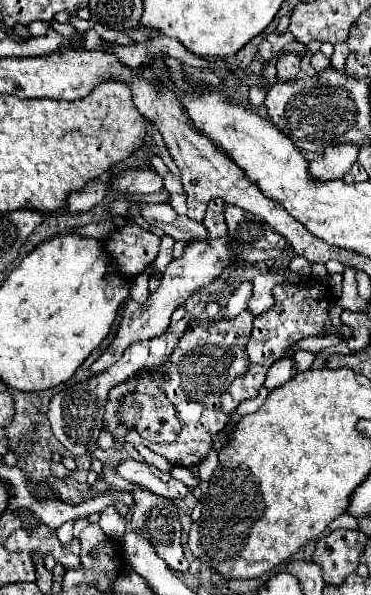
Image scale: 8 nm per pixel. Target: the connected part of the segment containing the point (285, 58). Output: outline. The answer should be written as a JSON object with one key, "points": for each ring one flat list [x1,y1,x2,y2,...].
{"points":[[283,53,277,59,277,79,291,81,301,71,301,57,297,53]]}

